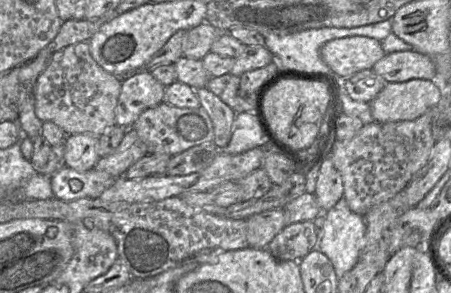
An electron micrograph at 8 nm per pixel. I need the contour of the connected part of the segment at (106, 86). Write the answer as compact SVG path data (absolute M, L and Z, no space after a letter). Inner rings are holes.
M83 41L76 44L69 45L62 50L53 54L50 63L46 69L38 76L33 88L33 95L35 98L35 113L36 116L42 122L51 121L59 126L66 135L88 133L96 137L99 137L107 128L116 125L115 122L115 108L118 102L118 98L121 92L122 78L117 77L107 71L105 71L92 57L90 53L89 41Z

